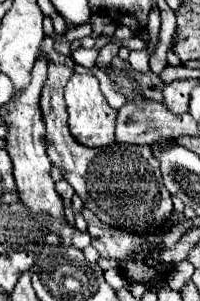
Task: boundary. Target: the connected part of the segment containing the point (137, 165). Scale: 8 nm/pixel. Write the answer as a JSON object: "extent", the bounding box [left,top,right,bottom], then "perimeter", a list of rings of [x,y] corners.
{"extent":[39,36,173,234],"perimeter":[[[51,36],[43,38],[41,50],[47,58],[47,80],[39,96],[39,108],[47,126],[47,154],[51,162],[63,170],[65,180],[81,196],[85,208],[95,212],[99,220],[139,234],[163,224],[167,214],[171,214],[173,210],[173,202],[171,194],[163,184],[161,166],[153,158],[151,148],[135,144],[111,144],[107,148],[91,150],[79,146],[79,142],[75,142],[69,134],[69,114],[63,98],[63,88],[73,76],[73,58],[55,52]]]}

